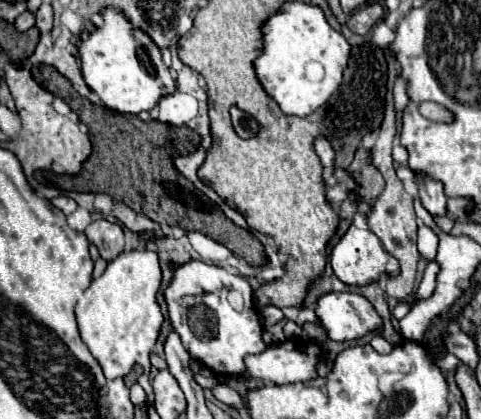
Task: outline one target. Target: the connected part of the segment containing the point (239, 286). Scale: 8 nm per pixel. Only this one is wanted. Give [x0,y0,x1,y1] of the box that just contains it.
[165,261,265,377]

